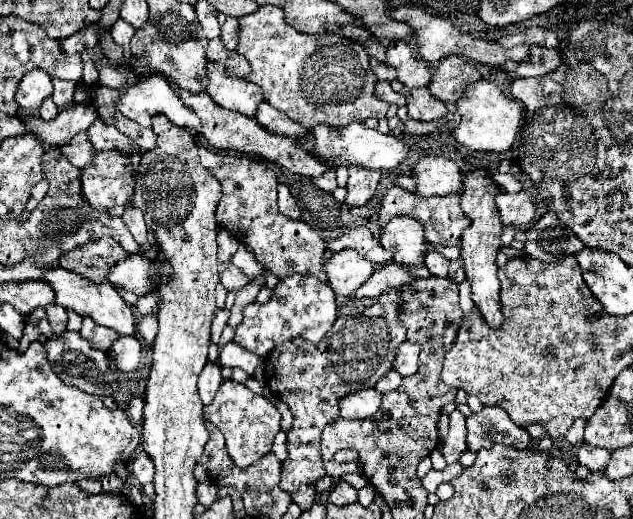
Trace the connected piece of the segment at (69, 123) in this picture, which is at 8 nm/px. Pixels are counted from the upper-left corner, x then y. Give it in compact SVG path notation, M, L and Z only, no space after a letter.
M70 104L52 120L42 120L24 112L18 112L16 118L20 118L28 126L28 130L48 146L60 146L68 142L74 134L88 130L98 114L92 104Z

